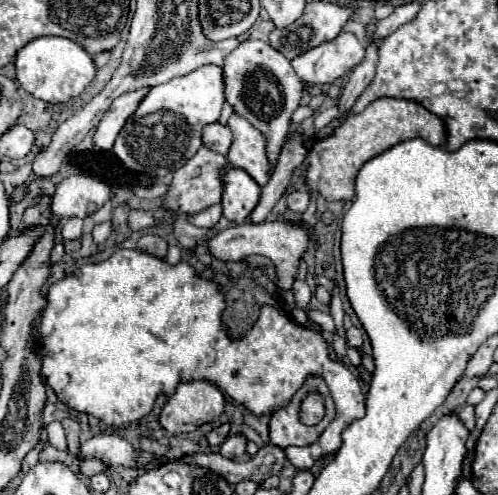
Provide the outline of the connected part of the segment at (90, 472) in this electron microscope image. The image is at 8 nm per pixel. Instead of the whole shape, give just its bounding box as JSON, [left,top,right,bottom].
[79,457,105,477]

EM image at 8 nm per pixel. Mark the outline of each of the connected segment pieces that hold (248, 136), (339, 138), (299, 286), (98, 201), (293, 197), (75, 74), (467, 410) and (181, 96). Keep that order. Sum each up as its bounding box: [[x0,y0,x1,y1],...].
[[227,115,273,187],[305,99,445,201],[293,279,311,309],[51,175,111,217],[287,191,309,213],[15,37,97,105],[459,405,475,431],[113,65,223,179]]

